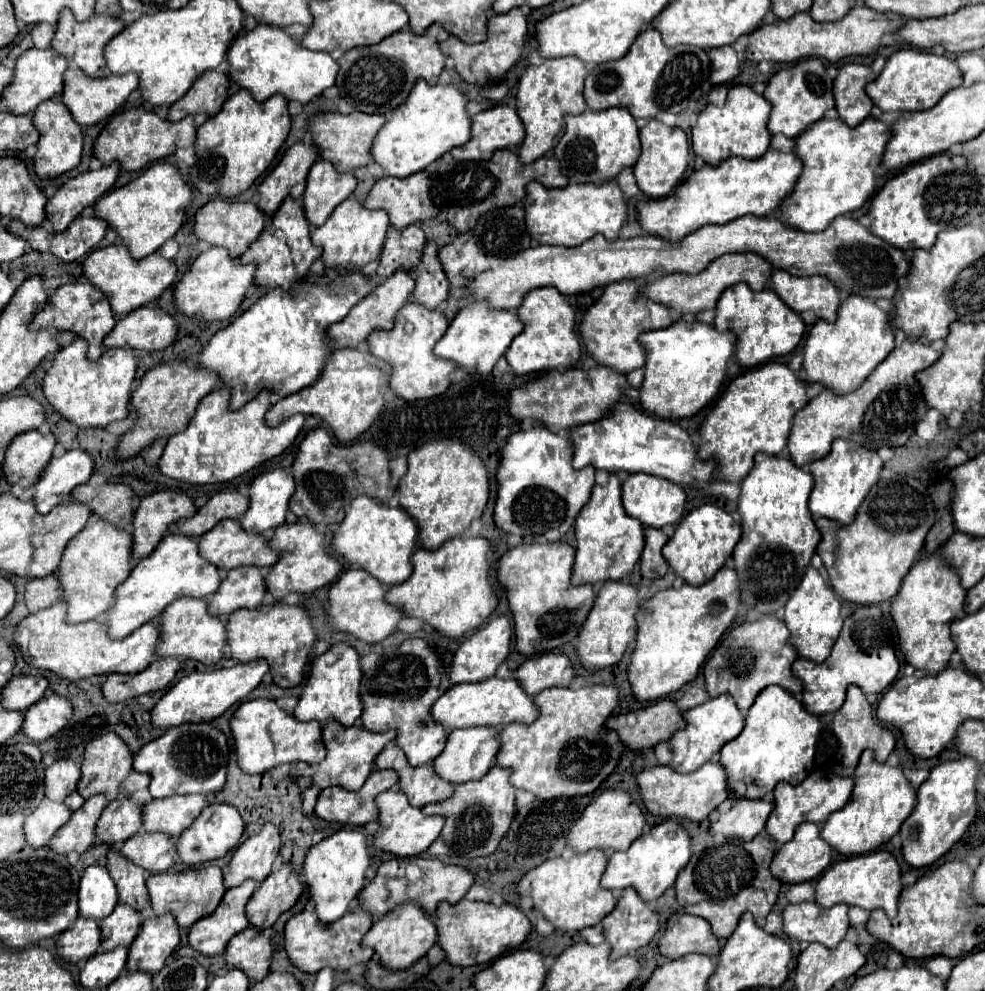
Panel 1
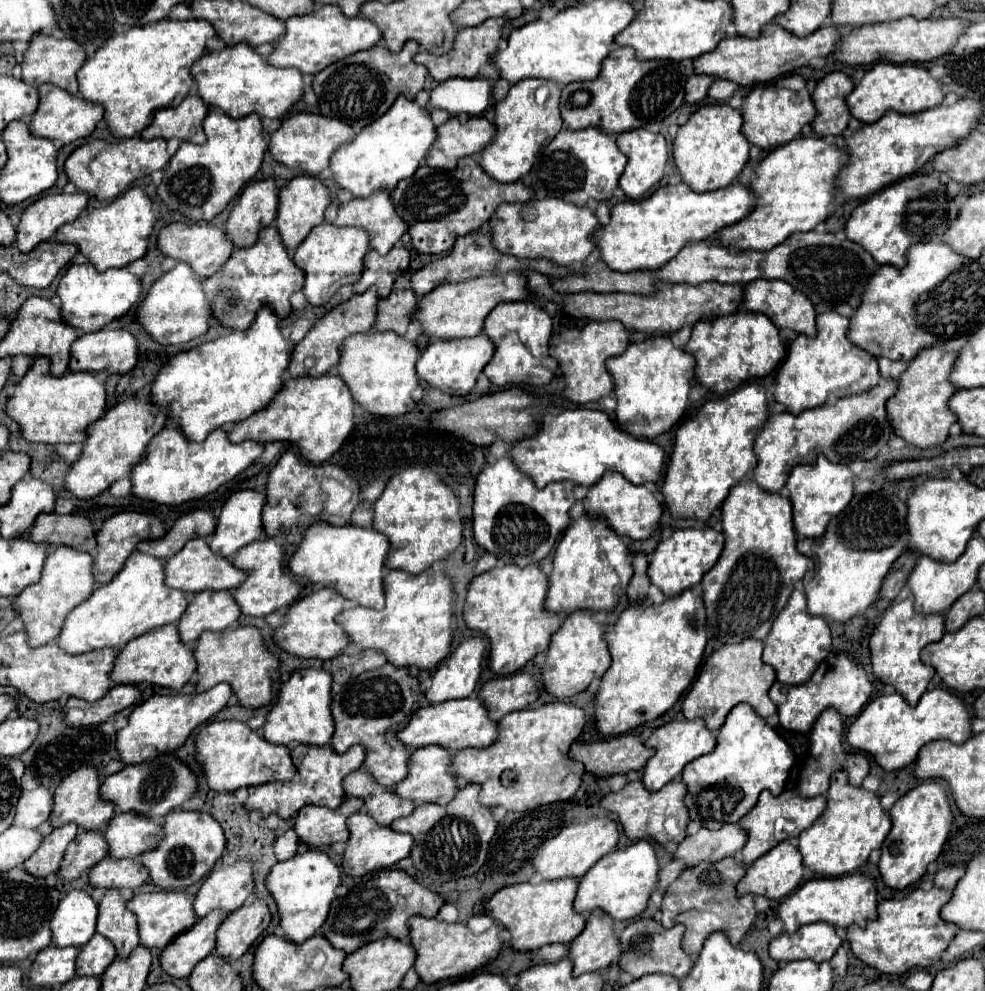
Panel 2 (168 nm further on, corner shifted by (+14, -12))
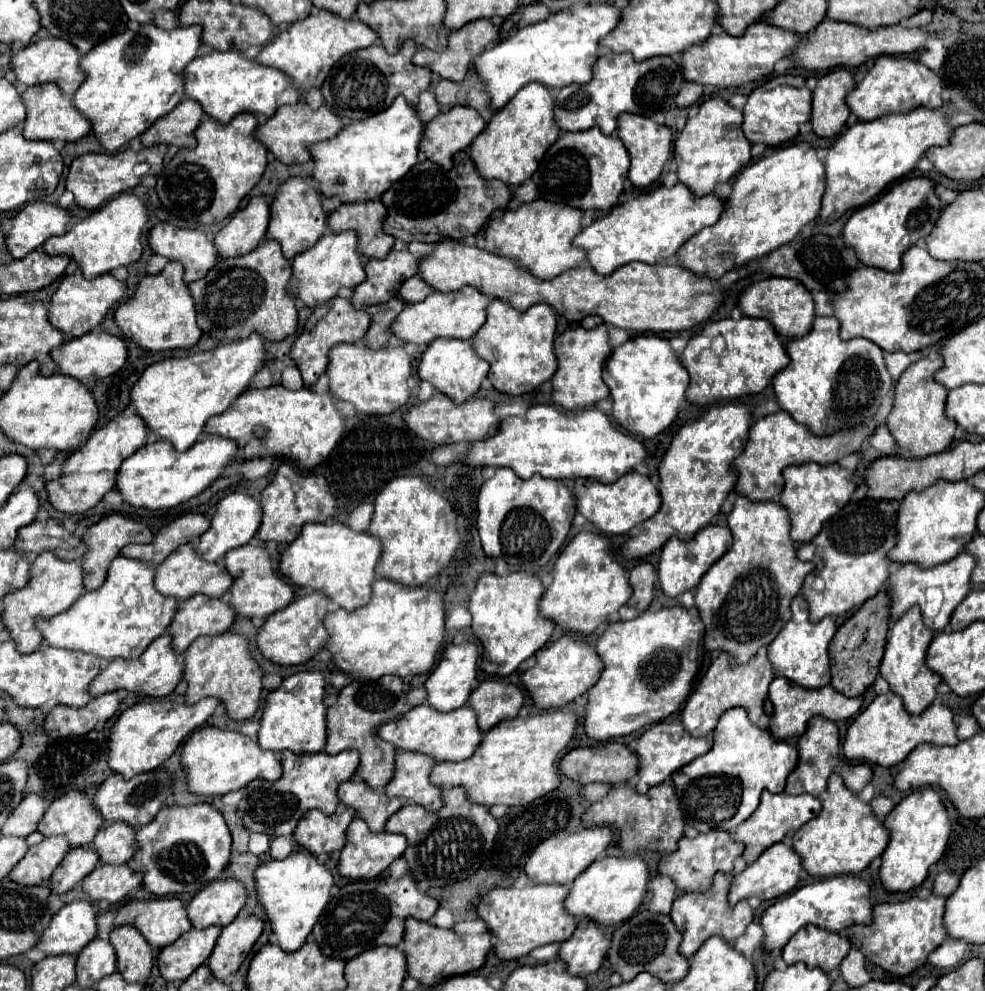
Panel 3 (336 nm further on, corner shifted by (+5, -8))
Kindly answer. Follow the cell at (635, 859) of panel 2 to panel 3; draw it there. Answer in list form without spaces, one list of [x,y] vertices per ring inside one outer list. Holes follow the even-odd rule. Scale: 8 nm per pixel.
[[[602,857],[594,861],[586,871],[582,871],[578,879],[574,879],[568,897],[564,899],[564,907],[572,917],[590,917],[600,927],[620,925],[640,907],[646,895],[648,879],[648,867],[640,857]]]

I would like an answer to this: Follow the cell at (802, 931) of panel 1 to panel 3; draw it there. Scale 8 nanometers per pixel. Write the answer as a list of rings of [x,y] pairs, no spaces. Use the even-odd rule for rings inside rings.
[[[808,925],[802,927],[786,943],[786,947],[782,949],[782,959],[786,961],[786,965],[794,965],[802,961],[812,969],[818,967],[830,973],[842,963],[842,959],[848,955],[850,949],[852,943],[846,937]]]

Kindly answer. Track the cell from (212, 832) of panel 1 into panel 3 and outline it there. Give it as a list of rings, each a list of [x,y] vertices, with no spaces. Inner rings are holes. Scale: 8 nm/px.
[[[210,803],[190,805],[190,807],[162,807],[152,823],[136,829],[138,851],[128,861],[132,871],[144,875],[142,887],[156,897],[178,895],[178,893],[198,893],[206,883],[216,881],[220,871],[230,861],[230,831],[222,813],[218,813]]]

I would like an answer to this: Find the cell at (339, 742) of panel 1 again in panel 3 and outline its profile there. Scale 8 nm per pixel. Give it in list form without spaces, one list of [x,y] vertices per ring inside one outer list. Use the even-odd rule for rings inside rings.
[[[292,751],[280,753],[282,763],[282,777],[276,783],[256,779],[244,787],[242,801],[238,803],[238,811],[242,813],[242,825],[252,833],[266,833],[266,835],[292,835],[302,815],[310,809],[318,809],[324,815],[332,815],[338,807],[338,785],[346,779],[352,779],[356,767],[360,763],[358,751],[342,751],[338,755],[328,753],[304,753],[296,755]]]

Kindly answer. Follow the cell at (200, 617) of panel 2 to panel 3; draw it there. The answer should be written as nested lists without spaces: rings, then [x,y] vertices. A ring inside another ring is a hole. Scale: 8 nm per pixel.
[[[194,595],[182,601],[168,627],[174,651],[184,653],[198,637],[226,633],[234,623],[234,615],[234,609],[224,599]]]

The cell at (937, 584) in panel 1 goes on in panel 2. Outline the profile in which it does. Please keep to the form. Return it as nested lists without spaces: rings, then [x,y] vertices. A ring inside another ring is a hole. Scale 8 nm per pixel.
[[[909,593],[907,597],[895,599],[891,603],[891,607],[887,607],[881,615],[881,625],[877,623],[871,639],[869,639],[869,647],[871,647],[871,665],[873,665],[873,673],[877,679],[881,679],[883,683],[893,685],[905,701],[909,701],[911,705],[915,705],[919,701],[919,697],[925,693],[931,677],[935,675],[935,669],[931,665],[925,665],[921,661],[921,649],[933,641],[939,641],[945,633],[945,619],[941,613],[935,615],[923,615],[923,613],[915,613],[915,605],[913,605],[913,595]]]

